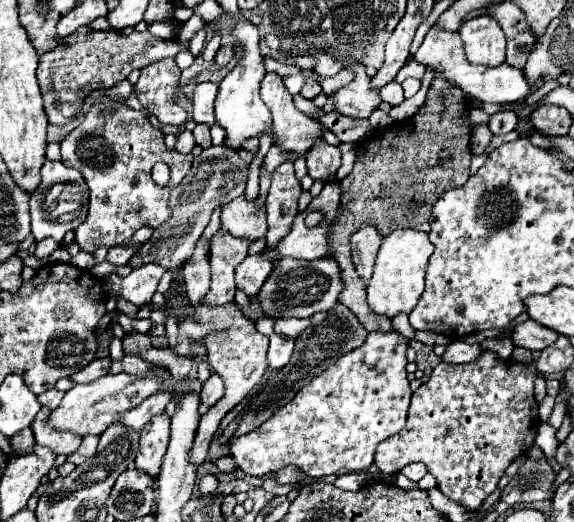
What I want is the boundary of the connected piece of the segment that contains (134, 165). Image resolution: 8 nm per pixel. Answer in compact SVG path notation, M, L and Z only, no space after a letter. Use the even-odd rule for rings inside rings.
M98 98L82 124L62 142L62 162L80 170L90 188L88 218L76 228L76 244L84 252L94 252L100 246L124 246L142 226L162 226L162 222L170 216L170 190L182 182L194 160L192 154L166 150L162 132L148 122L144 112L118 106L114 116L102 116L102 102L106 102L106 98ZM156 162L166 162L172 170L168 188L156 186L150 176Z

